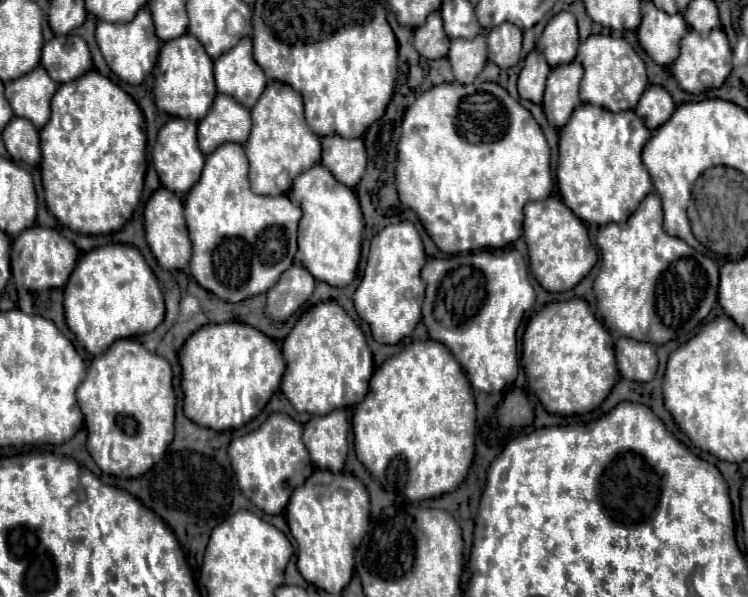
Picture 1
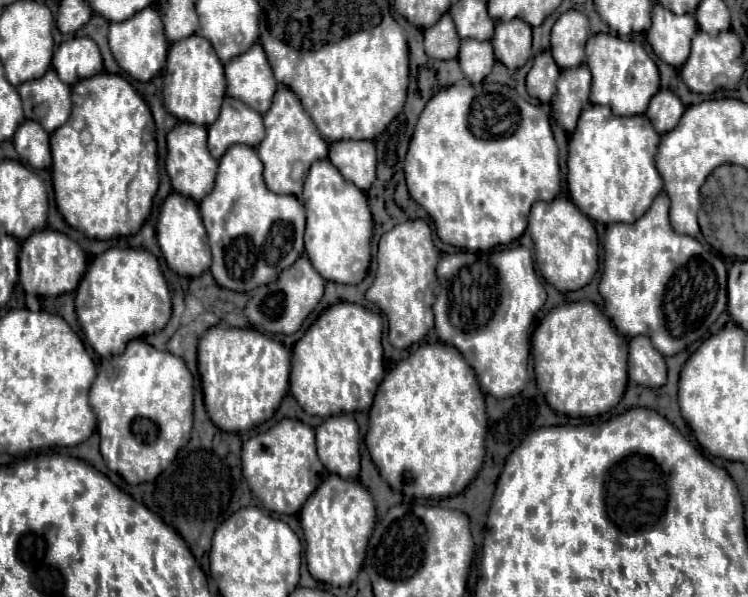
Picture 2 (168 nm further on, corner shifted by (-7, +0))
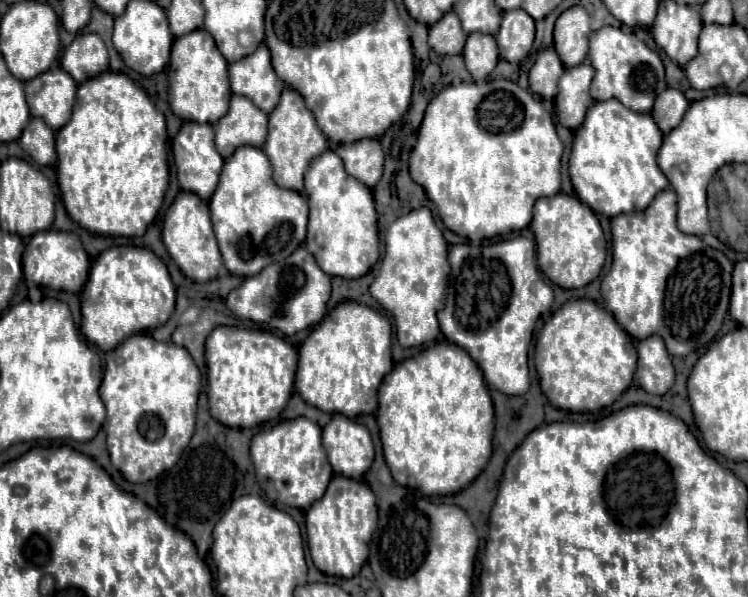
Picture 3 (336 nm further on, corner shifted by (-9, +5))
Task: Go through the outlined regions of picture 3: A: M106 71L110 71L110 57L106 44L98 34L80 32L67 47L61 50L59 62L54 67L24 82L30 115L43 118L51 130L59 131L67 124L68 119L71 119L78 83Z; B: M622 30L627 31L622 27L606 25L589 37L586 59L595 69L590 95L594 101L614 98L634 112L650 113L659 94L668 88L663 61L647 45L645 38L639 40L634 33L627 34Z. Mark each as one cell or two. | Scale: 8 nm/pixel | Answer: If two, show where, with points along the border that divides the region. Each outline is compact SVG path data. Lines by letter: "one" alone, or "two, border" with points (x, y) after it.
A: two, border (58, 62), (67, 72), (78, 82)
B: one

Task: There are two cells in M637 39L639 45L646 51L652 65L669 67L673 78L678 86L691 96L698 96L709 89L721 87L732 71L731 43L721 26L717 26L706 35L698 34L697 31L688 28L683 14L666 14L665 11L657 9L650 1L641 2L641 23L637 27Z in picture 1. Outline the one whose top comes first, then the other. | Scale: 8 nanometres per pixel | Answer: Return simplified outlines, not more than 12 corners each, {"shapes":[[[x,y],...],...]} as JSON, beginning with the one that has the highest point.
{"shapes":[[[641,2],[637,39],[652,65],[672,66],[683,14]],[[721,26],[689,30],[669,66],[691,96],[721,87],[732,71]]]}

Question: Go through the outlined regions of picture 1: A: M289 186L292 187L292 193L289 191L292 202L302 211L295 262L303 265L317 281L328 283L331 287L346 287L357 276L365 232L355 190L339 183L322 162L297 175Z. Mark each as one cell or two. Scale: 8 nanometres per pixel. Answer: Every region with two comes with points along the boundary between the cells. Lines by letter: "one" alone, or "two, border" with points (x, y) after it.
A: one

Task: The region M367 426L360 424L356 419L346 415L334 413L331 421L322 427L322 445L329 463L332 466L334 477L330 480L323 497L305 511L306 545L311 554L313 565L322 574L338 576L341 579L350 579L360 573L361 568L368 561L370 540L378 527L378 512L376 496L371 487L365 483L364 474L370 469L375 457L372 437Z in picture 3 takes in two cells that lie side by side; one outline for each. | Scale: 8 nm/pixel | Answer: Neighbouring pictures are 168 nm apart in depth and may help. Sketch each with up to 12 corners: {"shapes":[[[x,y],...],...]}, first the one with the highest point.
{"shapes":[[[338,413],[322,427],[334,475],[359,481],[375,449],[367,426]],[[334,475],[305,511],[322,574],[350,579],[378,527],[364,480]]]}

